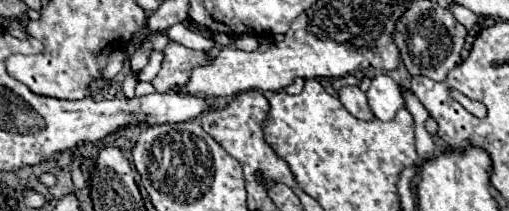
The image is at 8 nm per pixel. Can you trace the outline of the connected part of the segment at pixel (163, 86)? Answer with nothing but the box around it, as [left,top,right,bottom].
[151,42,211,94]

